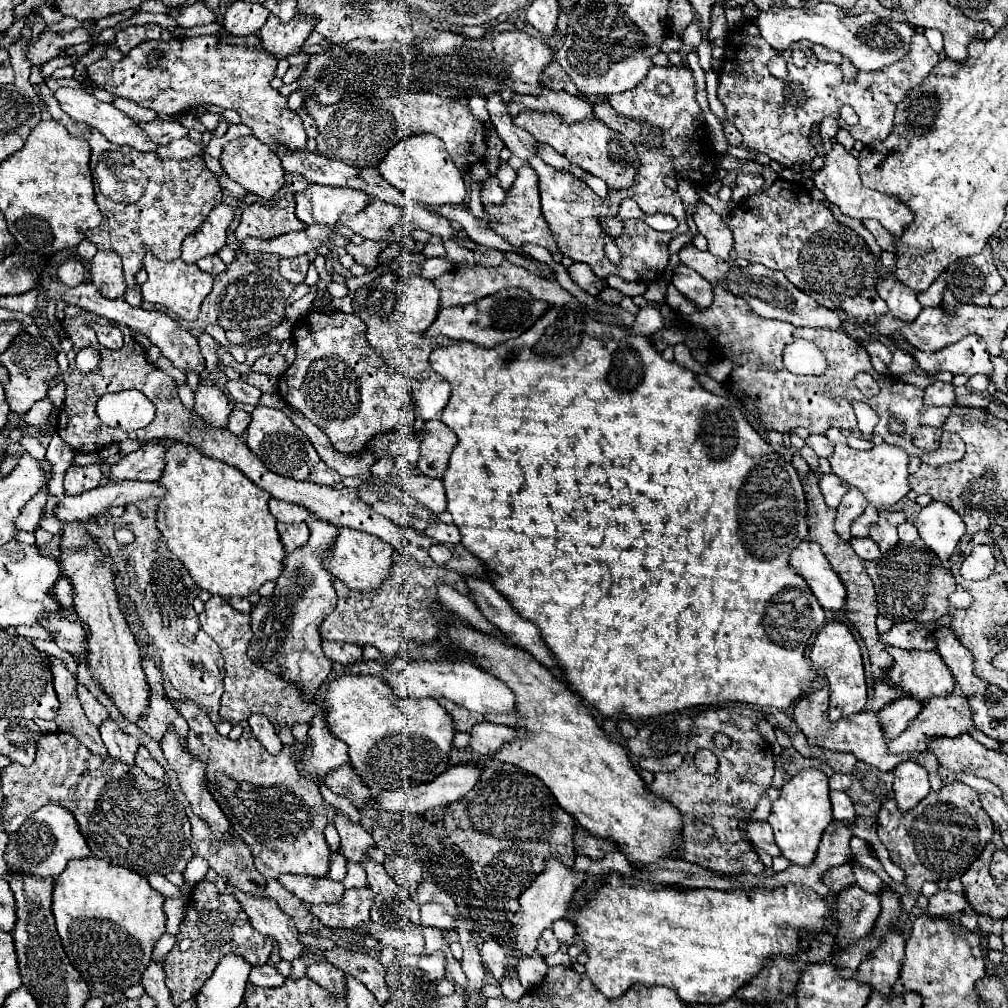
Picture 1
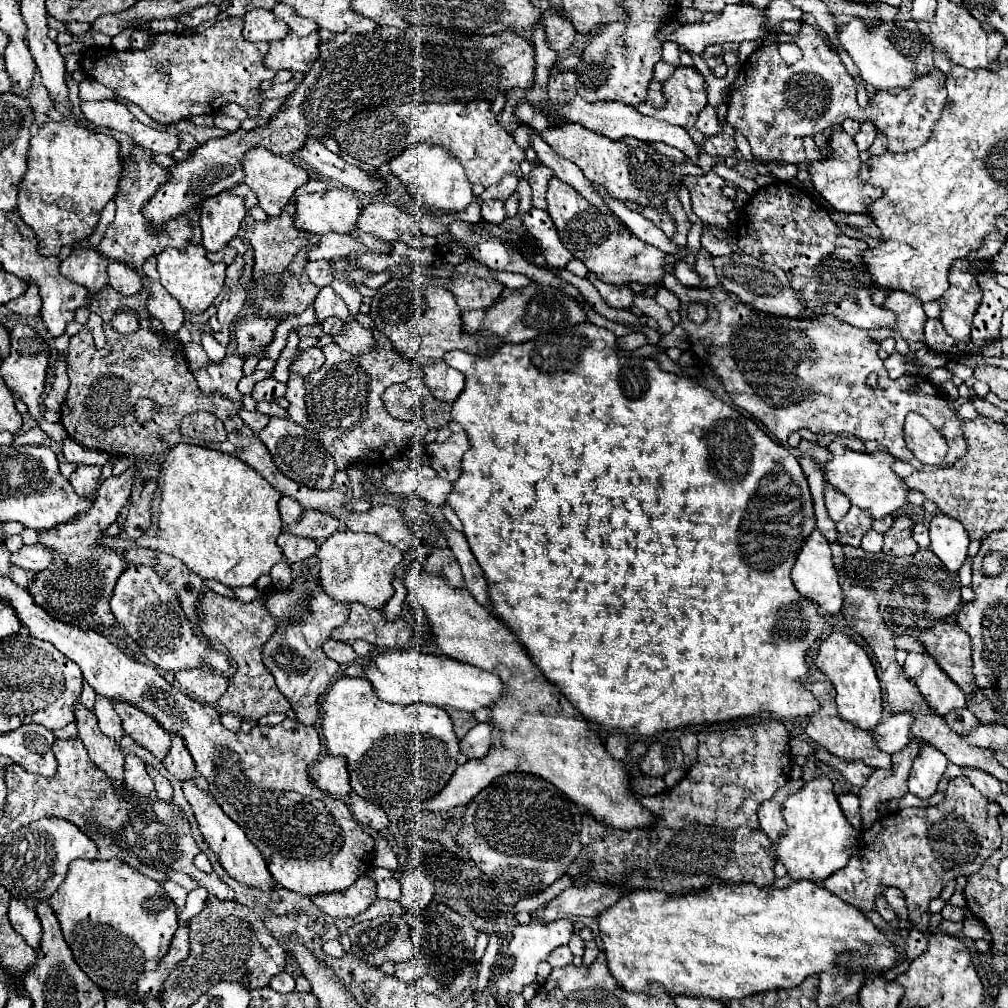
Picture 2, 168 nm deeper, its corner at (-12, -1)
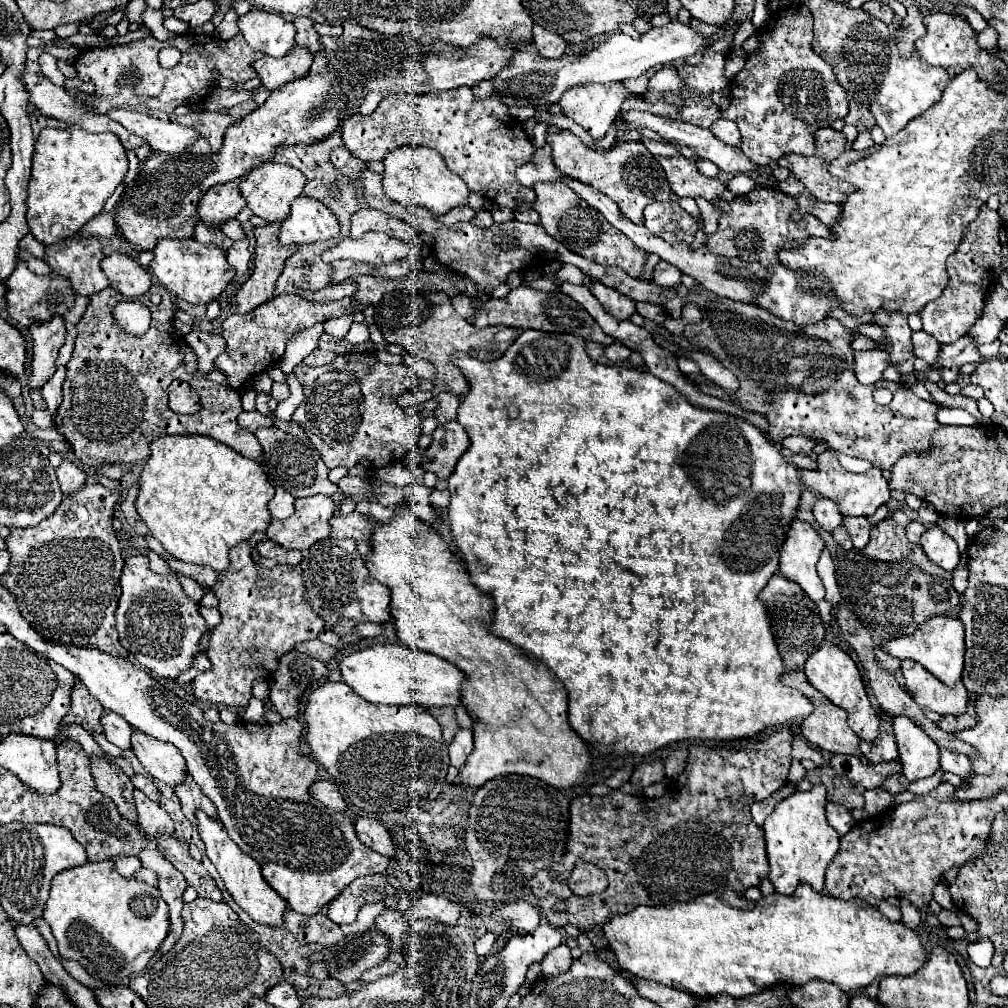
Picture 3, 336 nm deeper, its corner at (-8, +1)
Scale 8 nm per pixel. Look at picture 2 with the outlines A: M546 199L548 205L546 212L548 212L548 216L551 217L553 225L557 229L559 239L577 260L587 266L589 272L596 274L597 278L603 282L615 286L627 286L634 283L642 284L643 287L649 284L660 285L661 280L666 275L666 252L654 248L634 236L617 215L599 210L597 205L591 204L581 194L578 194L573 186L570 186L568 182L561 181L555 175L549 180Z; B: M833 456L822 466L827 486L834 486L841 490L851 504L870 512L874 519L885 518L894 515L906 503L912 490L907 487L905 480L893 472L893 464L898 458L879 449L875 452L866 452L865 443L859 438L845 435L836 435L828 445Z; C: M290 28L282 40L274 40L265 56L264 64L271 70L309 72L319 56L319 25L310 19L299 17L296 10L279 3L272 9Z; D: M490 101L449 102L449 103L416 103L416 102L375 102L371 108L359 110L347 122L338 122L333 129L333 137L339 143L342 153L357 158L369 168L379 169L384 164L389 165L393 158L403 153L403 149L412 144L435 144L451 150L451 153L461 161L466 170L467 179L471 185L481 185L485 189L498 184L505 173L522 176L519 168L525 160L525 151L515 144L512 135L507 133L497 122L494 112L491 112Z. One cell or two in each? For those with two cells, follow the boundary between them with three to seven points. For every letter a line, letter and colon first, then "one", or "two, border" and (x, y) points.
A: one
B: one
C: two, border (290, 31), (299, 36), (316, 31)
D: one

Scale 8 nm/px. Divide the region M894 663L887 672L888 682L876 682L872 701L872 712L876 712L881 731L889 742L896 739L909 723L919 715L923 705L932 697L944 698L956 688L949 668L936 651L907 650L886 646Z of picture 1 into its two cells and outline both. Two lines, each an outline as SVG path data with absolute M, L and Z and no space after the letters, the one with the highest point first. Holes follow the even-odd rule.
M886 646L886 649L894 663L887 672L888 682L876 682L874 685L872 712L879 712L899 697L913 696L916 700L925 702L932 697L944 698L954 693L955 680L936 651L907 650L892 646Z
M905 696L895 699L891 704L876 712L885 739L889 742L903 733L909 723L919 715L922 707L920 700L916 700L913 696Z

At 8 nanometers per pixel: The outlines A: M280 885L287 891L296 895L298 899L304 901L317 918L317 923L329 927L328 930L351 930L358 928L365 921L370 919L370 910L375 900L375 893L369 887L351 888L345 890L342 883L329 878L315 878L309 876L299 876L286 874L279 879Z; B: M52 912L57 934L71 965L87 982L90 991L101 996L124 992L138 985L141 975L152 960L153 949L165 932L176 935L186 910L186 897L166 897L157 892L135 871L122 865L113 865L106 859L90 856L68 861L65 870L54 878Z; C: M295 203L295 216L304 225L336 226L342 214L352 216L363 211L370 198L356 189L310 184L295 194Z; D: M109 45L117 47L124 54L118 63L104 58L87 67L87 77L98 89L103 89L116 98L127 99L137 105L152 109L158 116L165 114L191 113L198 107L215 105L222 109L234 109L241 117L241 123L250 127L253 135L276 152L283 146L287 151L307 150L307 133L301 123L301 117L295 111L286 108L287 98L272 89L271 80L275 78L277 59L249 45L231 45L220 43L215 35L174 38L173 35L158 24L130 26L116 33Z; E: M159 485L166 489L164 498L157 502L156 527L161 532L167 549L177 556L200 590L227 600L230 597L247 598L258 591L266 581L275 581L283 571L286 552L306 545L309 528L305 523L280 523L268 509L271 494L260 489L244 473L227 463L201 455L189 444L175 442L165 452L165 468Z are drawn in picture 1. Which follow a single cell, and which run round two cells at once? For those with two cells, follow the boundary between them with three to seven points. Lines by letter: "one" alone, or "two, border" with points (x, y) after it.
A: two, border (345, 890), (341, 899), (335, 903), (312, 904), (309, 907)
B: two, border (164, 898), (163, 910), (166, 917), (166, 931)
C: one
D: two, border (173, 38), (168, 40), (144, 40), (133, 46), (124, 55)
E: two, border (278, 522), (275, 525), (277, 537), (286, 551)

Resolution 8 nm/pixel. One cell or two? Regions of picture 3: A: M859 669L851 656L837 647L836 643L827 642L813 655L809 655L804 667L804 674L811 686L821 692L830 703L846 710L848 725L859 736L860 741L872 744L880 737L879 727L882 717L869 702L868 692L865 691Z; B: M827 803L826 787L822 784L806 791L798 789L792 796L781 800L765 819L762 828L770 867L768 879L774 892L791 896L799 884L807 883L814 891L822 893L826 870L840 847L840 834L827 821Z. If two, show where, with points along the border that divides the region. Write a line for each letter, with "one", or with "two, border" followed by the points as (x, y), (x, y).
A: one
B: one

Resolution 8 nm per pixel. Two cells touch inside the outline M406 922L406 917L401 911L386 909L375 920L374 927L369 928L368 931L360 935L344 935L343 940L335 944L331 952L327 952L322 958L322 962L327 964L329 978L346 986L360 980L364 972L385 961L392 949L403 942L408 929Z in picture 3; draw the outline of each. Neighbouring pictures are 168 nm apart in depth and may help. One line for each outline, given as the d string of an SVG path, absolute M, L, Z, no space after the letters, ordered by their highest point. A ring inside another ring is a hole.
M386 909L374 922L374 929L390 940L393 947L401 944L407 934L408 924L406 917L396 909Z
M371 927L360 935L344 935L343 940L325 954L322 962L327 964L330 979L347 986L385 961L393 948L390 940Z

